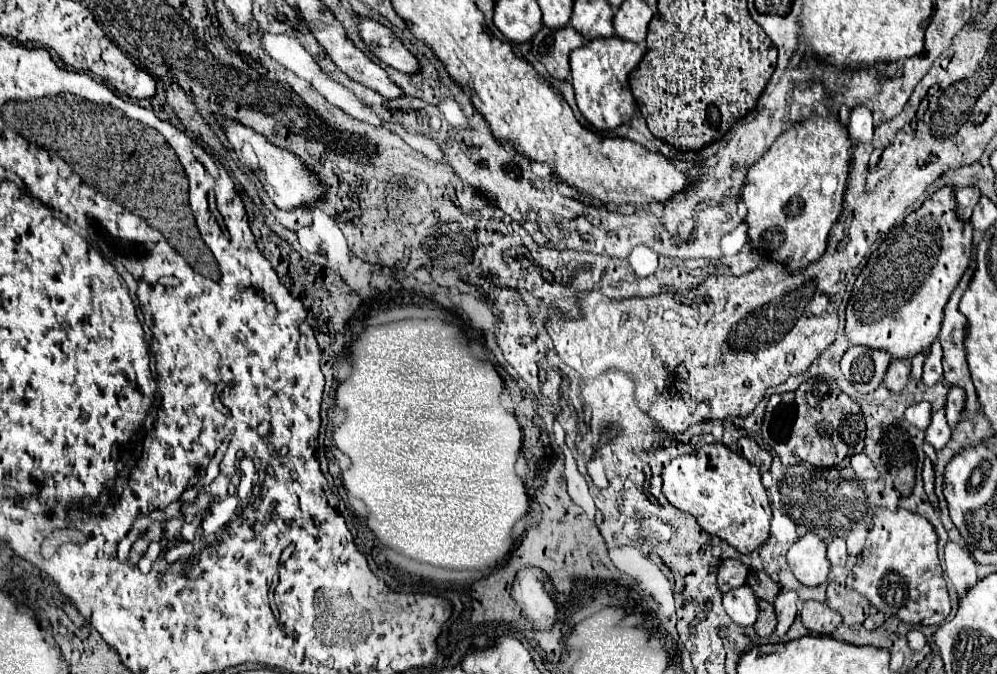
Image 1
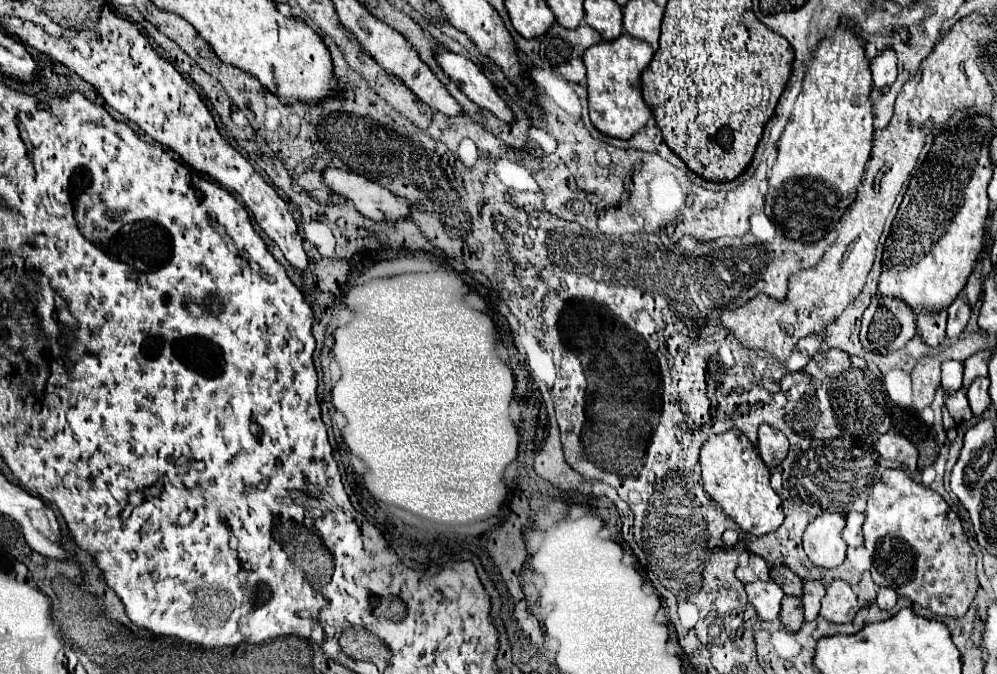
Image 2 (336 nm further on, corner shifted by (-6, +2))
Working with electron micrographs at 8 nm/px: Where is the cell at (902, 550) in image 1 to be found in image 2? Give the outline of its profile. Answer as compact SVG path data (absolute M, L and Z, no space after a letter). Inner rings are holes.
M886 469L868 497L864 521L864 547L872 555L872 579L880 587L892 587L898 595L920 603L936 615L962 617L978 591L976 555L968 543L958 515L934 489L916 483L902 469Z

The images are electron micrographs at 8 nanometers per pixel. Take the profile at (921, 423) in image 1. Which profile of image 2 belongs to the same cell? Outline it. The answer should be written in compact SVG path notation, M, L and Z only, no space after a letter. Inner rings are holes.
M944 361L942 363L942 389L946 393L958 391L962 387L962 375L964 375L964 363Z

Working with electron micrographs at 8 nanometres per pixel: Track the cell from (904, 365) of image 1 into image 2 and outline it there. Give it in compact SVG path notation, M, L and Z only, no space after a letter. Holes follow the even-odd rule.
M946 309L942 311L936 311L936 313L916 313L916 323L918 323L918 331L920 331L920 337L932 345L932 347L938 347L938 343L946 337Z

